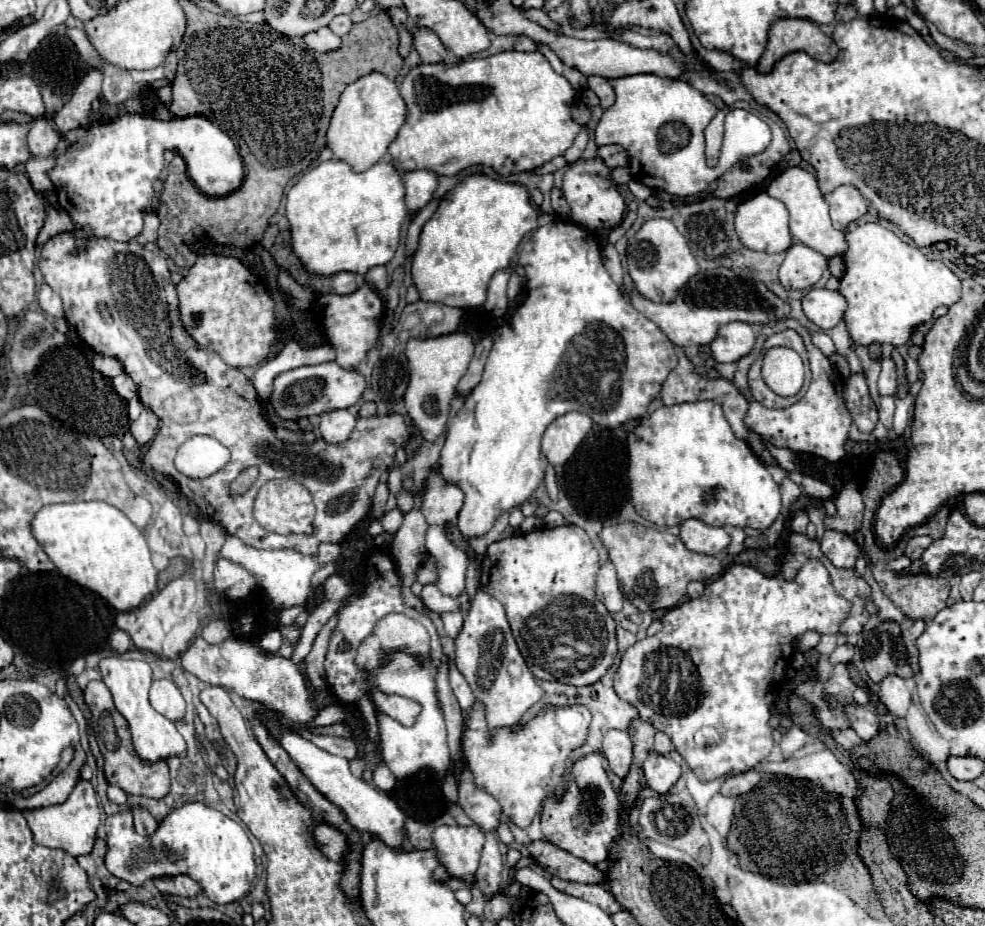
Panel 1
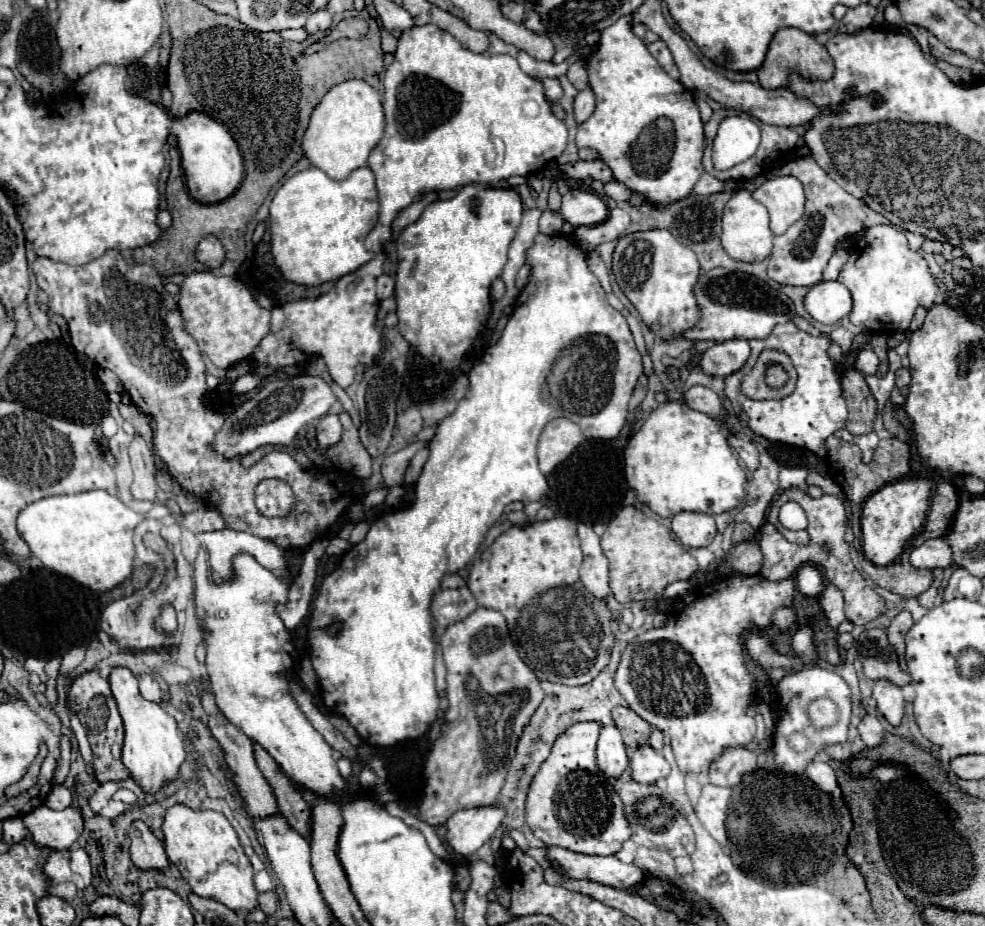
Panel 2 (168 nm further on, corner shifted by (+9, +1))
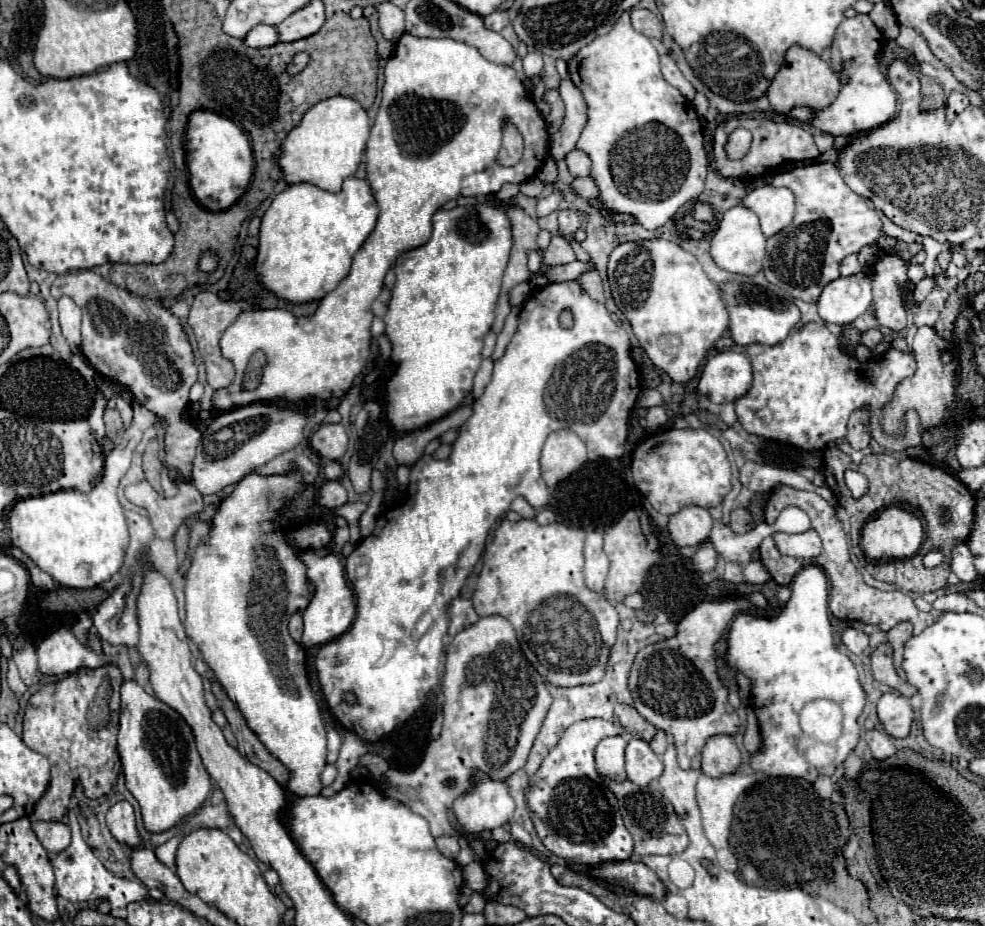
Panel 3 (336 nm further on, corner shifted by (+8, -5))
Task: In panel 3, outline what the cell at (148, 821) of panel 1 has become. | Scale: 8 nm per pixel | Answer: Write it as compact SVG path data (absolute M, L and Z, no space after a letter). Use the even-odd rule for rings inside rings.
M117 802L117 804L113 804L109 808L109 812L107 812L107 826L109 826L111 834L119 840L119 844L123 844L125 848L145 846L143 838L137 832L133 806L129 802Z

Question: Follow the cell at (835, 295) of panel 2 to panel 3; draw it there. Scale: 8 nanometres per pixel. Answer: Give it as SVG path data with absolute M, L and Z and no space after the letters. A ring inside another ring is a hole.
M867 272L829 282L819 300L819 318L827 324L851 324L871 304L871 278Z

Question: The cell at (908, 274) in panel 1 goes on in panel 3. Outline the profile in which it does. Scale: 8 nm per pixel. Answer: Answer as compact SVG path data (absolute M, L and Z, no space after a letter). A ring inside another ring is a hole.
M883 254L871 266L873 302L871 312L883 328L901 332L907 324L907 306L901 286L907 284L909 262L899 254Z

